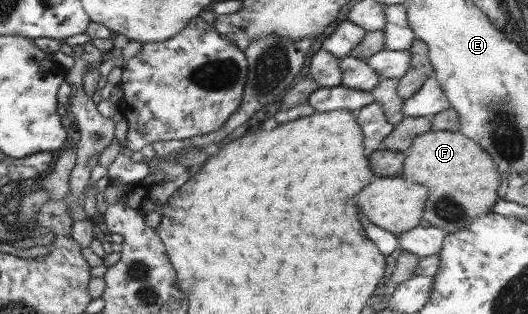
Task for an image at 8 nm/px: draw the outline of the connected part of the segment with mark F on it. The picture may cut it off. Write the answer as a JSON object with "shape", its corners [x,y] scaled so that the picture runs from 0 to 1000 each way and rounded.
{"shape":[[[816,414],[805,427],[788,433],[778,465],[765,484],[765,519],[759,561],[773,576],[794,583],[813,602],[801,682],[803,710],[835,726],[847,745],[858,745],[866,732],[884,726],[905,688],[928,678],[934,653],[945,637],[943,599],[955,564],[945,548],[938,513],[919,475],[898,446],[869,420],[848,414]]]}

